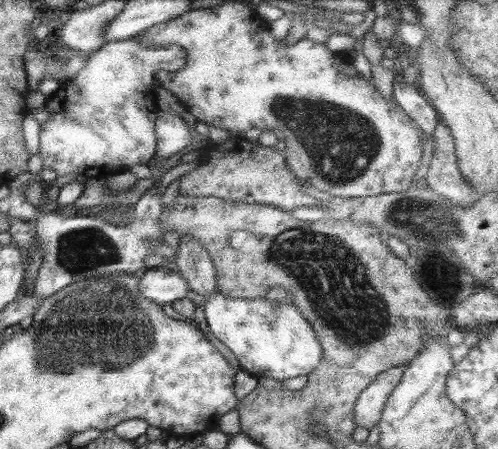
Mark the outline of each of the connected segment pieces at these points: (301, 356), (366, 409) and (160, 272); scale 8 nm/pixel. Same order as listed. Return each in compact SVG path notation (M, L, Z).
M207 294L203 299L203 314L210 336L217 338L225 348L233 352L241 372L245 371L258 379L260 376L273 380L287 380L295 376L305 376L315 370L321 360L321 345L311 324L299 314L291 302L286 299L283 303L271 305L265 297L245 299L224 297L219 294Z
M407 366L391 367L377 376L358 394L353 408L355 427L371 429L378 423L382 408L389 393L399 382L401 373Z
M158 268L156 270L144 269L139 274L137 291L143 298L163 305L185 298L189 290L179 273Z

